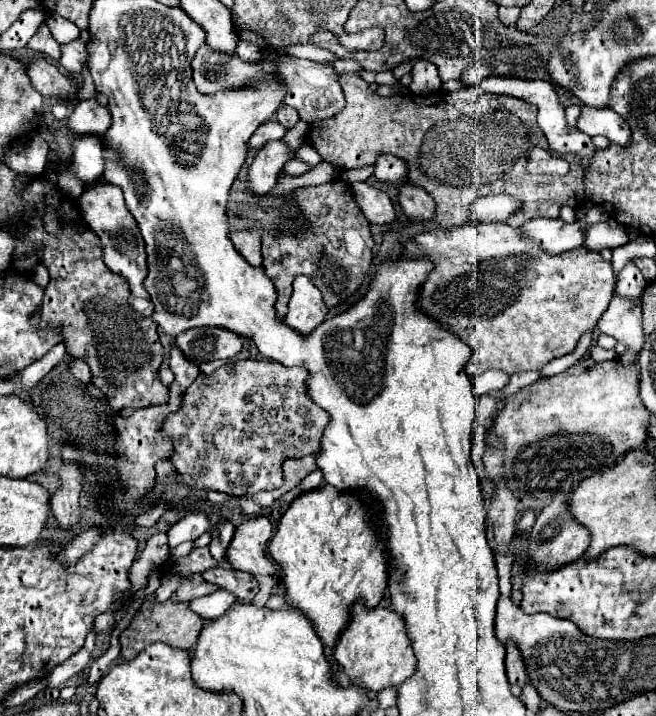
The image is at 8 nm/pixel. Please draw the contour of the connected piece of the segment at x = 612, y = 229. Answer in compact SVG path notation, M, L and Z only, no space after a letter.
M596 223L586 229L586 247L592 251L600 251L604 247L614 249L626 245L630 241L626 227L618 223Z

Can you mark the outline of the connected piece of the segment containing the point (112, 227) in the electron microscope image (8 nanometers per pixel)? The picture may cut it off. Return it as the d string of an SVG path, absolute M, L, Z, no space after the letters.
M100 183L98 187L88 187L80 201L80 209L82 209L82 219L90 225L90 229L100 237L102 247L104 247L104 259L106 265L110 267L110 271L114 271L116 275L124 277L130 283L130 307L142 315L152 315L154 311L154 303L150 301L148 291L144 289L144 279L148 275L148 265L146 265L146 245L144 239L138 231L136 219L132 217L132 213L128 211L124 197L122 197L122 189L118 185L110 185L110 183Z

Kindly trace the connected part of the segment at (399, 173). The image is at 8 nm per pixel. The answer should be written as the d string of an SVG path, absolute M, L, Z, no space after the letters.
M380 155L374 161L374 177L384 183L394 183L406 177L406 163L394 155Z

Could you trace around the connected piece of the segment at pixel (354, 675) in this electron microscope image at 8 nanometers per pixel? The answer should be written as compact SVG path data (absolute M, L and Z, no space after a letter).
M360 601L350 607L350 621L336 641L334 657L352 681L366 685L374 693L390 685L398 687L416 671L416 655L412 649L412 639L406 631L404 617L400 613L396 615L392 609L368 609Z

